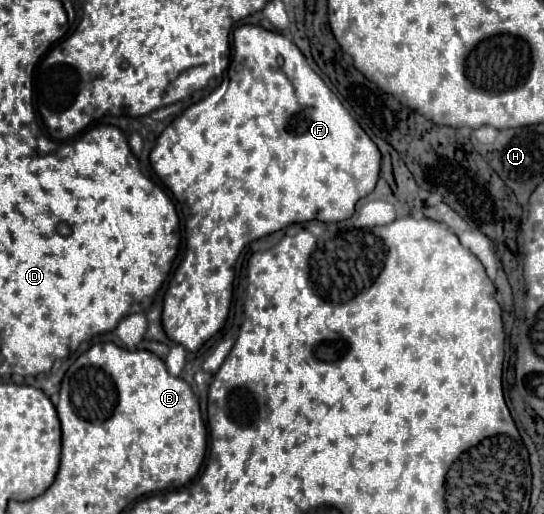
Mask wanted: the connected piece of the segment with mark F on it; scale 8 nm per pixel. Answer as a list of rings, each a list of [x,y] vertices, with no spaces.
[[[241,25],[241,27],[237,27],[237,29],[233,31],[233,63],[229,65],[229,89],[227,89],[227,93],[223,95],[223,99],[221,99],[215,107],[209,107],[205,101],[199,101],[199,103],[191,105],[189,109],[185,109],[185,111],[183,111],[183,113],[181,113],[181,115],[179,115],[179,117],[177,117],[177,119],[163,131],[163,133],[161,133],[161,137],[157,139],[157,145],[155,145],[153,151],[151,151],[151,167],[153,167],[153,171],[159,175],[159,179],[171,189],[171,193],[175,195],[175,199],[181,203],[181,211],[183,211],[183,217],[185,217],[185,241],[187,241],[187,251],[185,251],[185,257],[183,257],[181,265],[177,267],[173,279],[169,281],[169,289],[167,289],[167,293],[165,293],[165,305],[163,305],[163,329],[165,329],[167,337],[173,339],[175,343],[181,343],[181,345],[183,345],[185,349],[189,349],[189,351],[197,351],[205,341],[209,341],[209,339],[211,339],[211,337],[225,325],[225,319],[227,319],[227,315],[229,315],[231,295],[233,295],[233,279],[235,279],[233,267],[235,267],[235,261],[237,261],[237,257],[241,255],[241,251],[243,251],[251,241],[255,241],[255,239],[259,239],[259,237],[265,237],[265,235],[271,235],[271,233],[279,231],[279,229],[285,229],[285,227],[289,227],[289,225],[293,225],[293,223],[305,223],[305,221],[311,221],[311,219],[317,219],[317,221],[323,221],[323,223],[349,219],[349,217],[355,213],[355,205],[357,205],[357,201],[363,199],[367,193],[373,191],[373,187],[375,187],[375,183],[377,183],[377,179],[379,179],[379,165],[381,165],[381,153],[379,153],[377,145],[369,139],[369,135],[361,129],[361,125],[351,117],[351,113],[343,107],[343,103],[331,93],[331,89],[325,85],[325,81],[323,81],[323,79],[321,79],[321,77],[307,65],[303,53],[297,49],[297,45],[295,45],[293,41],[289,41],[289,39],[287,39],[285,35],[281,35],[281,33],[267,31],[267,29],[259,27],[259,25]]]

